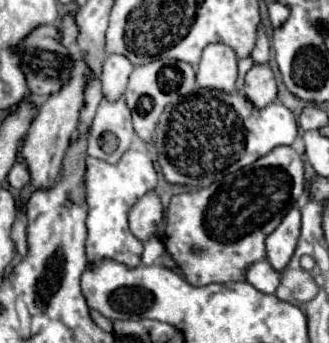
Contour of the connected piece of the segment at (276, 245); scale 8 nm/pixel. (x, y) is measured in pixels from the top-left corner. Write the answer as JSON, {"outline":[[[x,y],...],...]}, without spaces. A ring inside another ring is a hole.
{"outline":[[[294,205],[282,223],[266,237],[266,259],[270,261],[276,273],[282,273],[284,267],[290,263],[300,231],[300,207]]]}

